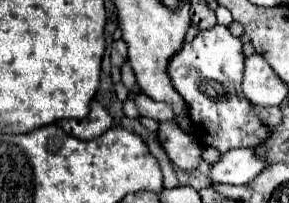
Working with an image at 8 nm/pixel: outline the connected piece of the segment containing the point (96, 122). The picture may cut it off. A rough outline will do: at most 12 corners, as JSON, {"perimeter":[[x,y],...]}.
{"perimeter":[[92,101],[86,119],[60,121],[78,139],[94,139],[112,127],[112,117]]}

